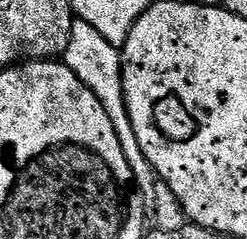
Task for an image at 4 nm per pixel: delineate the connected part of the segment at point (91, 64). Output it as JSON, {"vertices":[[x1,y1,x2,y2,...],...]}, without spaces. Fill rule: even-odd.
{"vertices":[[73,18,70,41,62,61,76,74,78,81,82,81,82,85,86,85,86,89,90,89,94,97,98,97,102,109,106,109,106,117,110,117,110,125,114,125,114,133,118,133,118,145,122,145,122,153,126,153,126,161,130,161,132,172,151,172,150,161,146,161,146,153,142,153,142,145,138,145,138,137,134,137,134,125,130,125,130,113,126,109,124,82,120,72,122,55,118,48,110,45,110,41,106,41,106,37,102,37,102,33,94,29,94,25]]}

